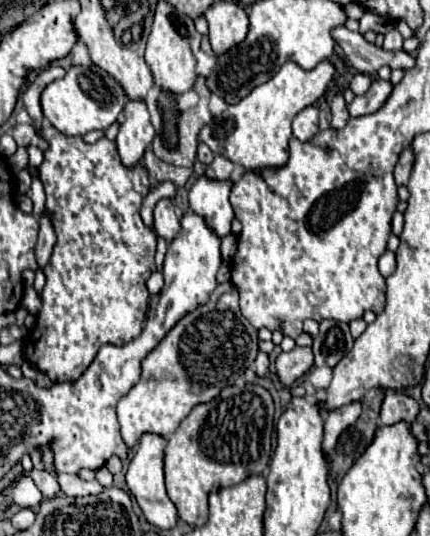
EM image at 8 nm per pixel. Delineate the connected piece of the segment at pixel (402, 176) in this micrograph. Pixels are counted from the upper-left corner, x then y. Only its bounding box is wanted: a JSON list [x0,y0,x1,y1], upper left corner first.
[394,148,414,184]

